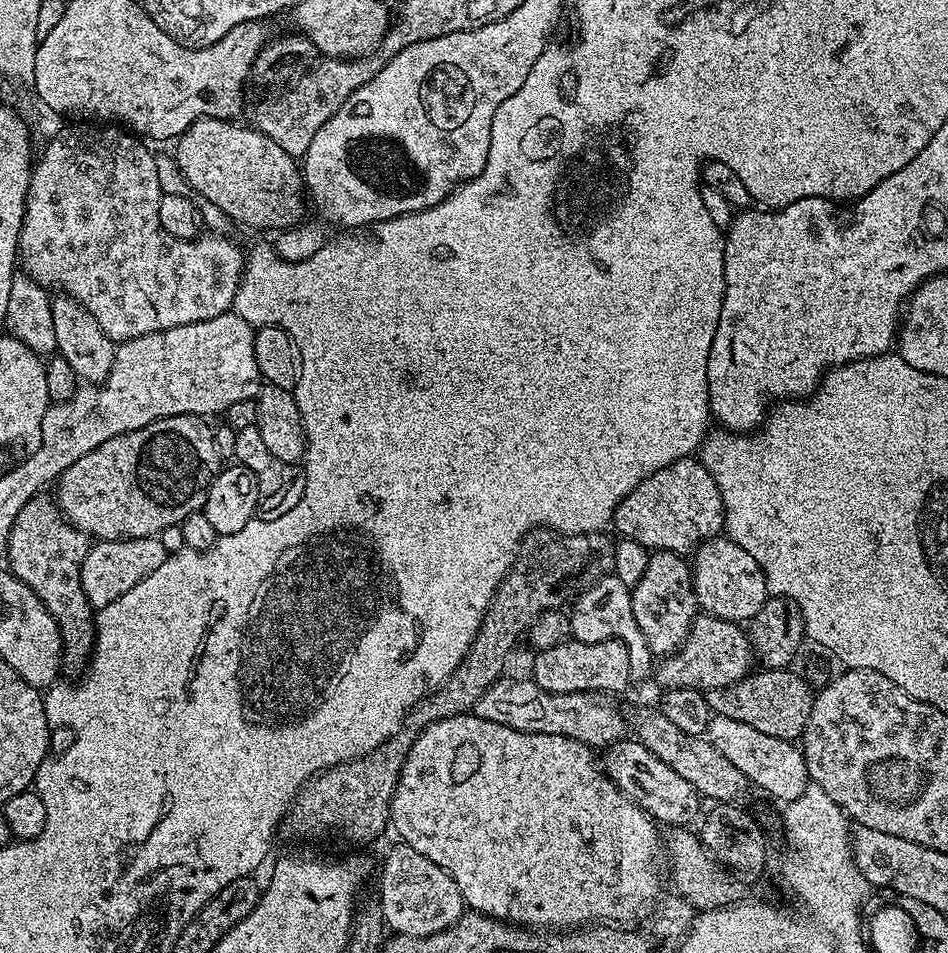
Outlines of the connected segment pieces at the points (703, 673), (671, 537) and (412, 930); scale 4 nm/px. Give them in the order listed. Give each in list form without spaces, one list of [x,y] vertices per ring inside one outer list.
[[[698,614],[692,619],[688,639],[684,641],[684,645],[672,655],[663,657],[655,665],[654,680],[657,680],[664,690],[693,688],[707,694],[715,688],[738,682],[749,675],[753,668],[752,644],[748,641],[747,631],[737,621]]]
[[[689,458],[650,474],[642,483],[634,486],[634,490],[630,490],[630,494],[626,494],[626,498],[622,498],[622,502],[616,507],[614,528],[620,531],[619,535],[623,539],[638,542],[649,550],[688,554],[705,540],[719,537],[724,532],[724,518],[722,494],[714,478],[710,478],[710,470],[706,470],[699,459]]]
[[[400,842],[397,845],[397,848],[389,850],[384,869],[380,872],[378,899],[385,925],[401,936],[429,936],[454,926],[466,911],[462,894],[458,886],[454,886],[454,878],[450,878],[442,866],[434,866],[430,858],[418,854],[418,850],[409,844]]]

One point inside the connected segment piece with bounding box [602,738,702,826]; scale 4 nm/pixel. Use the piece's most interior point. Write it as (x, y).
(658, 790)

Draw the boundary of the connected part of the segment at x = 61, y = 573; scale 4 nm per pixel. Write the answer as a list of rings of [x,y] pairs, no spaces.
[[[41,494],[22,506],[20,519],[10,530],[6,568],[26,582],[26,586],[38,594],[46,610],[50,610],[54,622],[58,622],[64,643],[63,667],[79,673],[87,665],[92,646],[96,643],[94,609],[83,592],[80,577],[80,567],[87,556],[90,537],[66,519],[55,499],[47,500],[46,496]]]

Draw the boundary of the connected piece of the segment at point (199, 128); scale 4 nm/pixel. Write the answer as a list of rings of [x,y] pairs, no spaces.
[[[214,117],[194,121],[175,141],[174,159],[182,178],[192,188],[193,193],[205,205],[213,204],[224,216],[229,216],[236,224],[245,224],[248,228],[276,228],[288,230],[304,216],[306,189],[304,177],[297,161],[278,142],[266,138],[266,134],[257,132],[255,127],[243,128],[240,122],[216,120]]]

